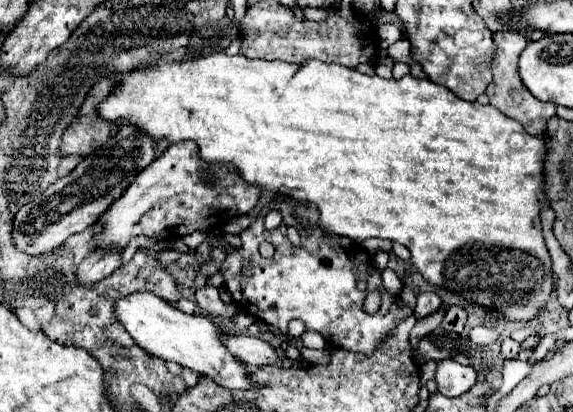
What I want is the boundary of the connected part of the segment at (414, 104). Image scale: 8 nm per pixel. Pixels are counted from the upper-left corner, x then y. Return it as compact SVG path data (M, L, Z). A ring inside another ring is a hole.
M215 52L209 56L201 56L189 62L161 62L153 58L149 66L137 68L125 74L121 86L109 94L101 106L101 118L109 122L131 122L147 132L153 140L175 144L183 140L193 140L201 148L201 158L205 162L231 162L239 168L241 176L249 184L257 184L261 190L267 188L271 192L285 192L299 202L315 202L321 212L321 226L327 232L347 236L355 242L363 242L367 238L385 238L403 244L411 252L411 264L421 272L421 276L439 288L447 288L451 292L461 294L465 300L481 306L495 308L499 316L509 322L529 322L547 306L549 294L553 290L553 268L551 258L543 240L541 230L541 206L549 206L549 198L545 194L543 182L543 162L545 162L545 142L543 138L529 136L517 120L501 114L491 104L481 106L479 102L465 102L457 98L445 86L437 86L431 80L419 80L413 76L403 76L401 80L385 80L379 76L367 76L359 70L351 70L339 64L327 64L321 60L309 60L301 66L287 64L281 60L249 60L241 54L227 56L225 52Z

